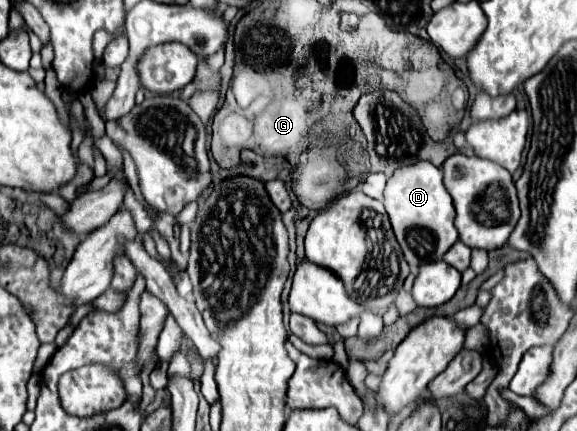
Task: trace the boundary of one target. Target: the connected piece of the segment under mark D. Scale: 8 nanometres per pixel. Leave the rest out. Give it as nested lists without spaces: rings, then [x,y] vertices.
[[[427,161],[395,169],[395,173],[387,179],[383,205],[393,225],[395,237],[403,249],[403,255],[411,267],[439,261],[457,241],[457,229],[453,225],[453,199],[443,185],[441,169]]]

